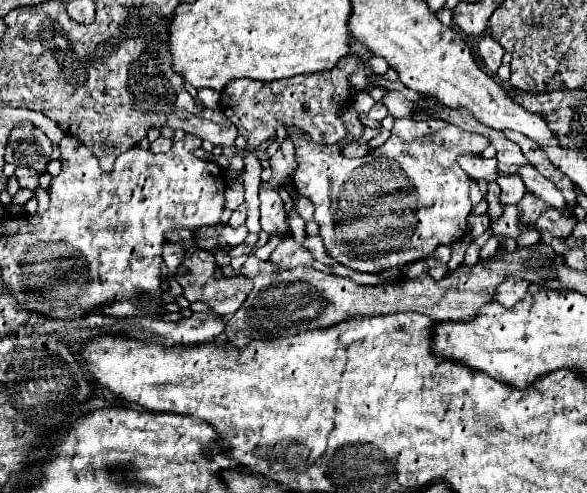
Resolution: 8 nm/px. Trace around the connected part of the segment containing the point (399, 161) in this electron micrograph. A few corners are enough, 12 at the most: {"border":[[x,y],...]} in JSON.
{"border":[[395,120],[363,158],[301,140],[295,188],[327,252],[403,270],[467,232],[489,146]]}

